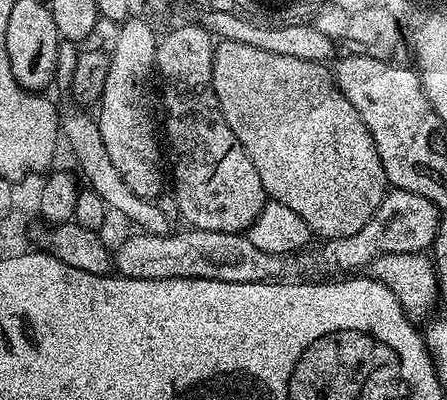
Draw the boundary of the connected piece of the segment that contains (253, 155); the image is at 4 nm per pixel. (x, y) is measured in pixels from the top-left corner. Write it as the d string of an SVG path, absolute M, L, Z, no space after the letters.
M222 40L214 52L212 76L218 107L244 152L248 152L248 160L252 160L252 168L260 176L267 199L292 208L311 232L317 237L319 234L319 239L343 238L360 232L386 199L388 183L372 132L368 132L360 112L352 108L334 83L333 73L317 62L276 56L248 44Z

